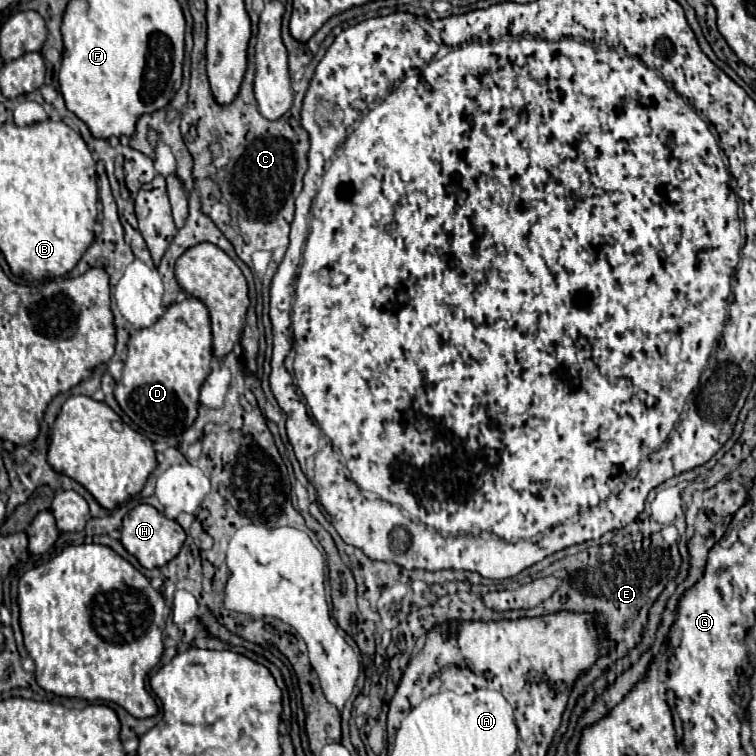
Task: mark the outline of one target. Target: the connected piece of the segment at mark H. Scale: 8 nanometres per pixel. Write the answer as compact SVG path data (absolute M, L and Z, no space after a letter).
M139 504L138 507L134 507L126 517L124 517L124 525L120 529L120 541L124 545L124 549L134 555L138 559L138 563L146 569L154 569L154 567L162 567L166 565L168 561L172 561L184 539L186 539L186 533L184 529L172 521L172 519L166 519L162 513L158 513L152 505Z

